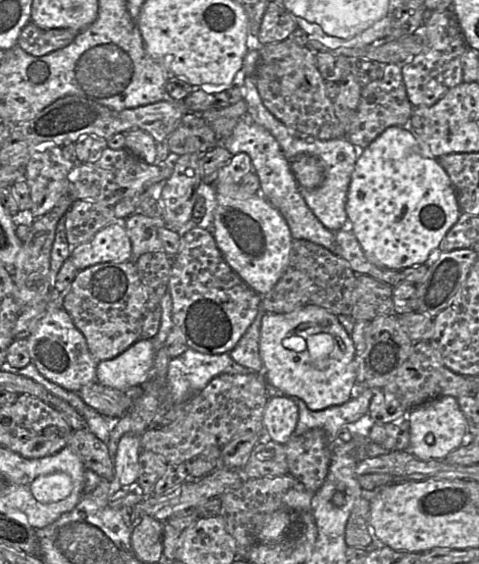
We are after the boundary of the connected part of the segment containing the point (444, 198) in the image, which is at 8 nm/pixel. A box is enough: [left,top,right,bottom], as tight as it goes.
[345,126,461,270]

